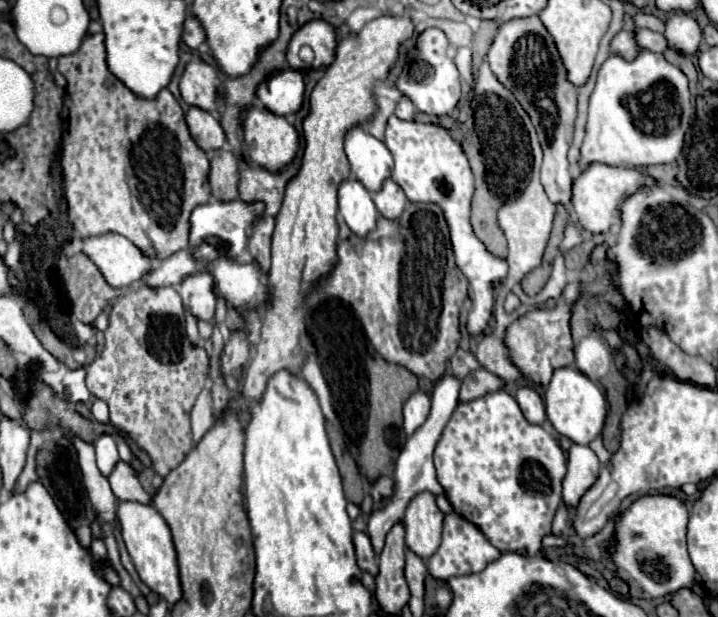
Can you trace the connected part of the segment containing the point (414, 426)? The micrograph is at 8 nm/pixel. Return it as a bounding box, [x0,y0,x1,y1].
[404,390,432,436]

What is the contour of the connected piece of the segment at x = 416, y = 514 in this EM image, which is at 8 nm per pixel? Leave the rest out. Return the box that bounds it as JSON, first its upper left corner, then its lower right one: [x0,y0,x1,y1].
[402,492,444,558]

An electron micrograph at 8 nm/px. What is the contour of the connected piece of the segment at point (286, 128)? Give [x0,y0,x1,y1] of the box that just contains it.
[244,104,300,172]

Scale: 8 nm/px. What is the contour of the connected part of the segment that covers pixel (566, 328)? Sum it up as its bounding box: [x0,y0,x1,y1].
[506,278,582,386]

